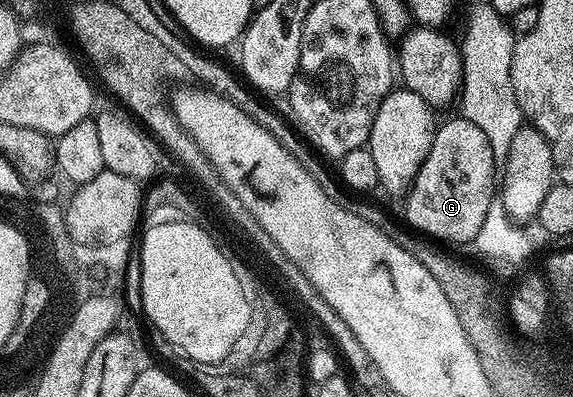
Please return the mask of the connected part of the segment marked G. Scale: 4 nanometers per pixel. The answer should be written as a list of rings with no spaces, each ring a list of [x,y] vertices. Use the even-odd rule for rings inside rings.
[[[456,115],[435,130],[433,147],[429,147],[429,155],[421,165],[421,171],[415,176],[415,182],[406,194],[407,221],[412,230],[439,241],[452,241],[455,245],[474,242],[475,236],[485,222],[490,203],[497,197],[497,162],[489,139],[477,124],[470,122],[462,115]]]

